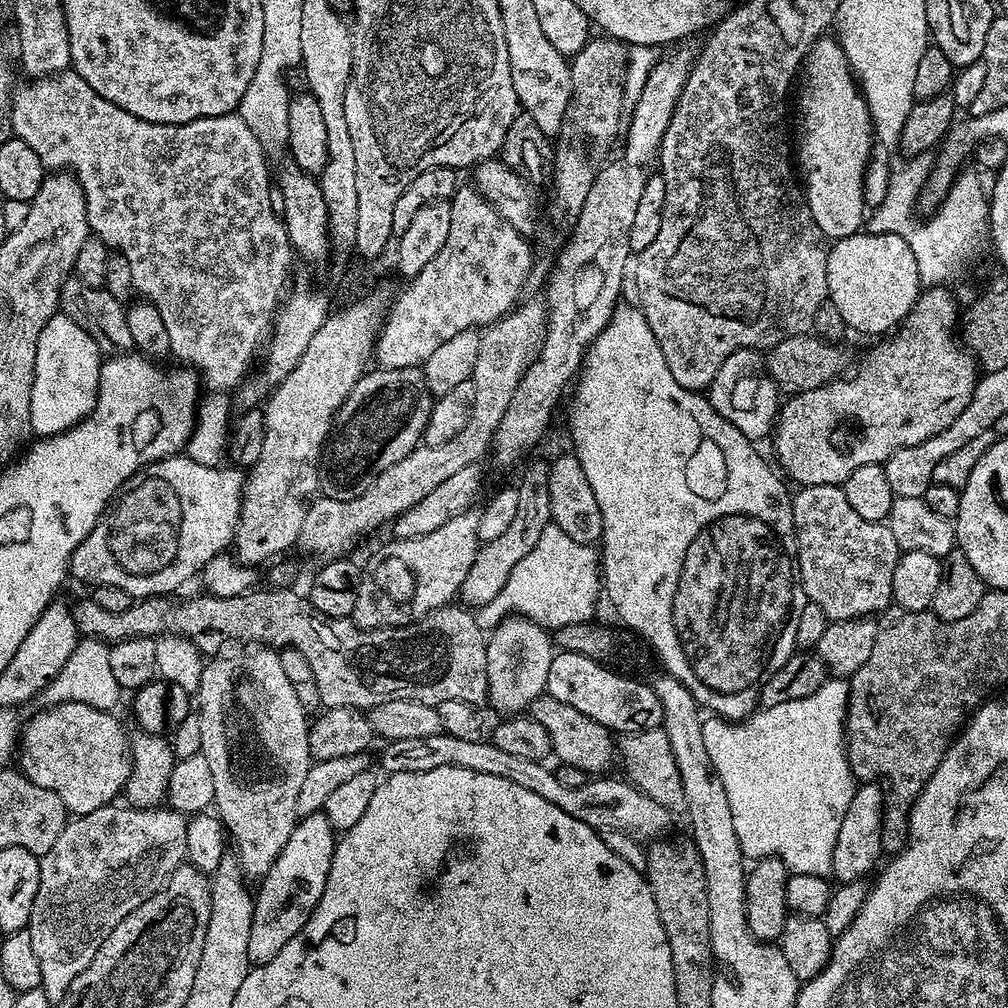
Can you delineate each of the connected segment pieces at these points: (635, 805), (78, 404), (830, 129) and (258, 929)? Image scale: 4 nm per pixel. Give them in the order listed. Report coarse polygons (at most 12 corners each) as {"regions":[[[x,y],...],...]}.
{"regions":[[[441,731],[390,740],[385,773],[498,774],[597,830],[663,837],[670,813],[627,779],[562,786],[541,761]],[[74,318],[42,326],[30,390],[37,437],[85,420],[102,349]],[[839,39],[802,61],[794,160],[833,242],[866,224],[872,114]],[[297,819],[259,881],[248,958],[265,964],[306,926],[338,836]]]}

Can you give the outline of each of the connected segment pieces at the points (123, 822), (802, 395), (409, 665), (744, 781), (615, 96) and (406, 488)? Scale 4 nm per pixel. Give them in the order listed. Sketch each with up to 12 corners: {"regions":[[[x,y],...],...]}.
{"regions":[[[113,802],[40,857],[26,930],[58,1002],[185,863],[188,820]],[[951,287],[856,373],[789,395],[775,463],[842,486],[942,434],[976,389]],[[291,587],[118,614],[109,645],[175,633],[293,648],[324,708],[488,700],[486,632],[459,603],[402,628],[323,616]],[[847,679],[704,720],[746,854],[832,876]],[[603,34],[571,57],[571,119],[621,135],[629,49]],[[548,309],[480,332],[466,426],[421,443],[358,498],[313,500],[298,548],[343,557],[489,455]]]}

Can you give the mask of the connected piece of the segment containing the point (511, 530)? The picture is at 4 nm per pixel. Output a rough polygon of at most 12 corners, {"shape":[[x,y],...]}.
{"shape":[[549,461],[515,485],[518,507],[485,540],[460,587],[469,609],[494,602],[552,523]]}

